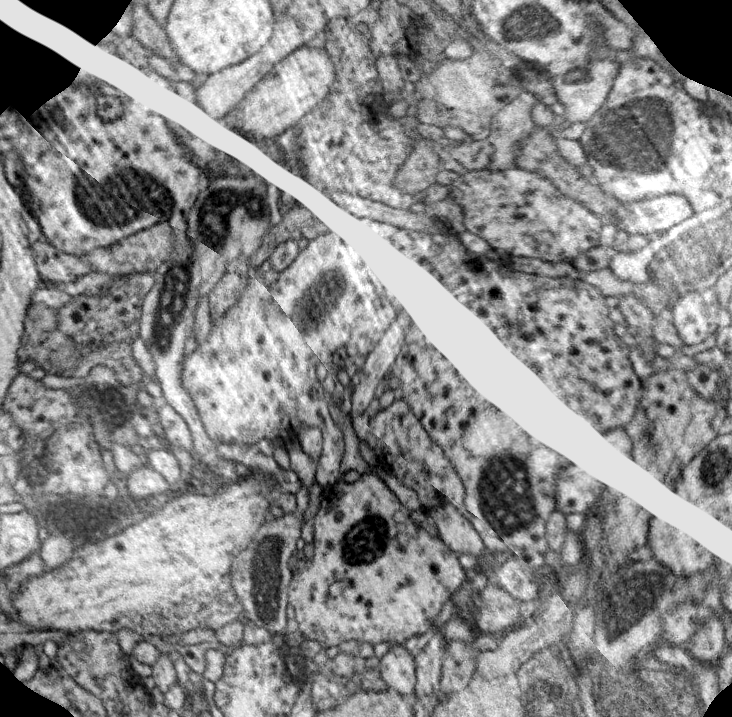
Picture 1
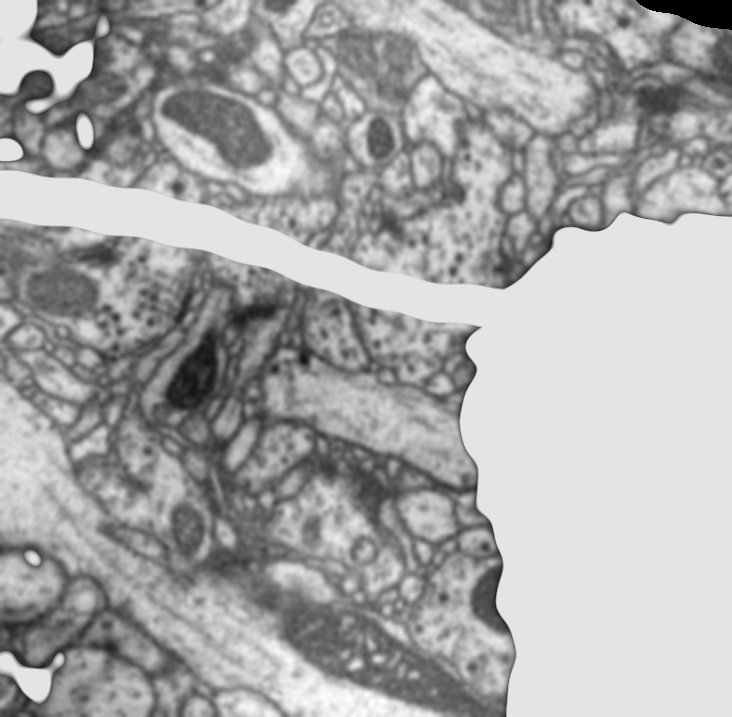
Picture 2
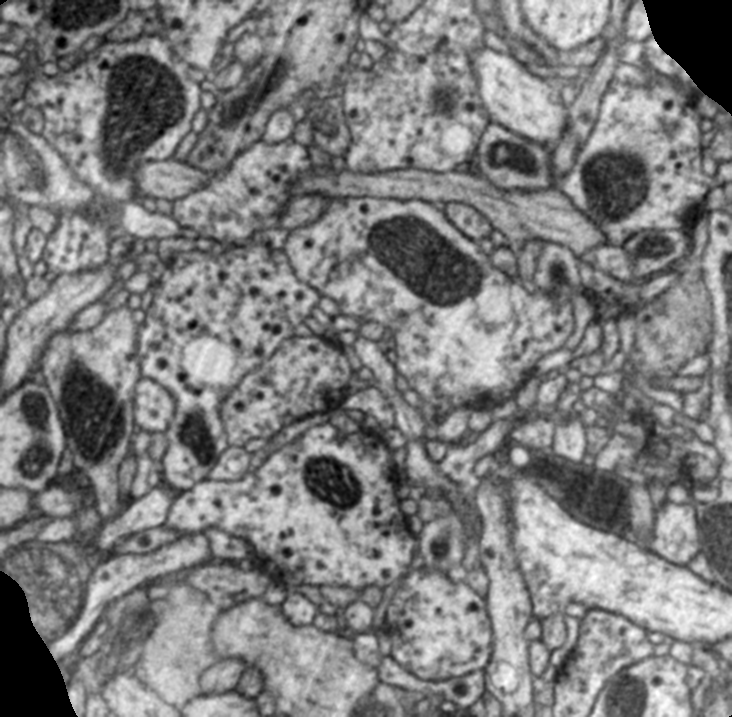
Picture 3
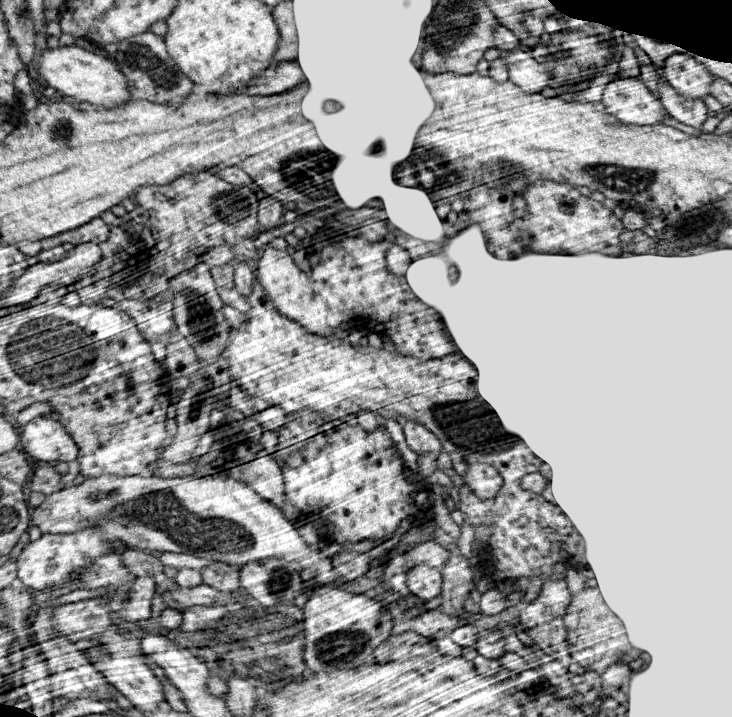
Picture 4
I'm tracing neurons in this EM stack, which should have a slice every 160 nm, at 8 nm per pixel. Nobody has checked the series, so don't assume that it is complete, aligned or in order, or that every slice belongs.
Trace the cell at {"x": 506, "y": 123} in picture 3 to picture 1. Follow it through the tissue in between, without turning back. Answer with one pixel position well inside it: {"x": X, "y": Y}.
{"x": 296, "y": 85}

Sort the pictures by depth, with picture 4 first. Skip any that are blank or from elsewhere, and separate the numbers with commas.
4, 2, 1, 3

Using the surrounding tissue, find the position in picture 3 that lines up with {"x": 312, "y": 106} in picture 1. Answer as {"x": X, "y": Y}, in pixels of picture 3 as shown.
{"x": 463, "y": 81}

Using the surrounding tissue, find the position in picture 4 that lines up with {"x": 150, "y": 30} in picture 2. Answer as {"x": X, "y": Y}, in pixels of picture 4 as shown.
{"x": 1, "y": 573}

